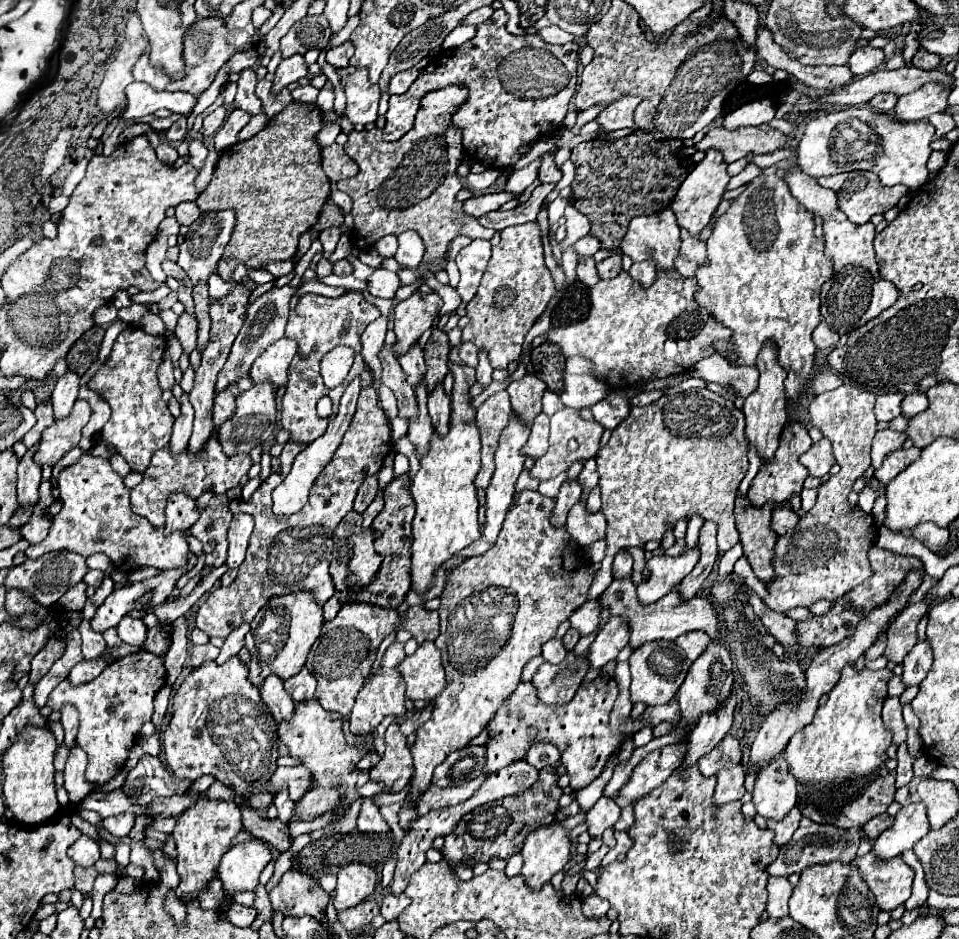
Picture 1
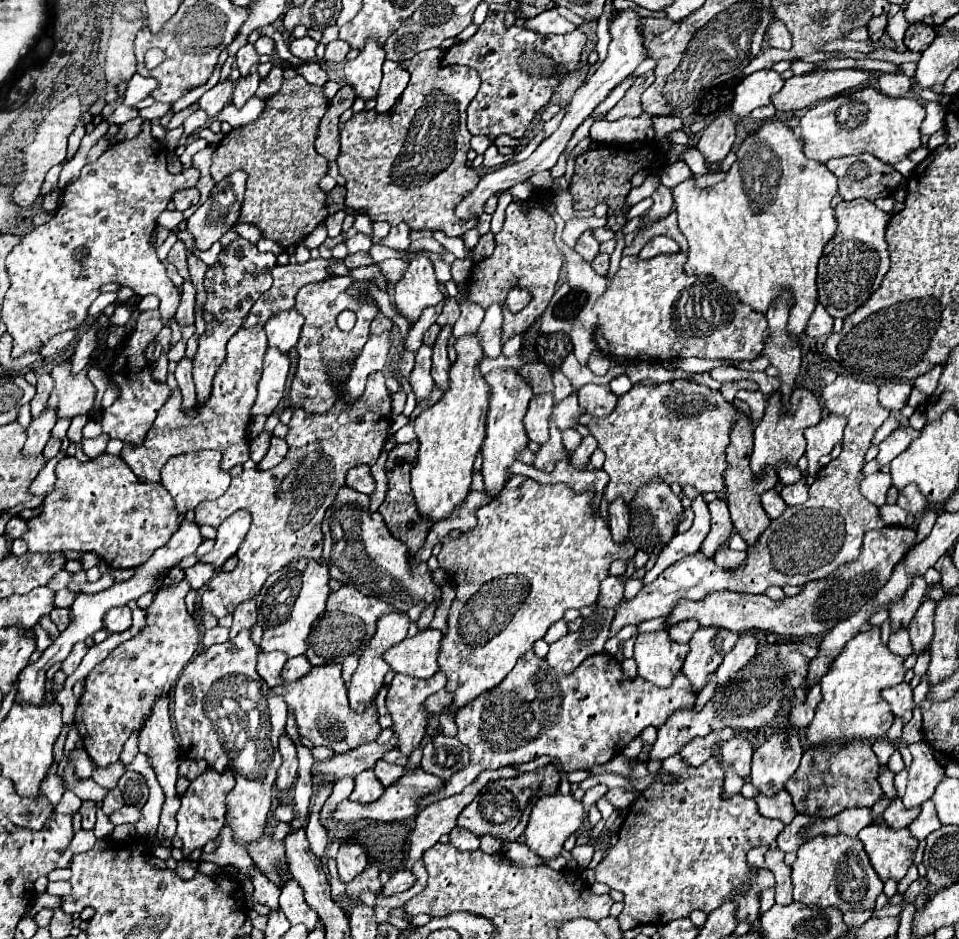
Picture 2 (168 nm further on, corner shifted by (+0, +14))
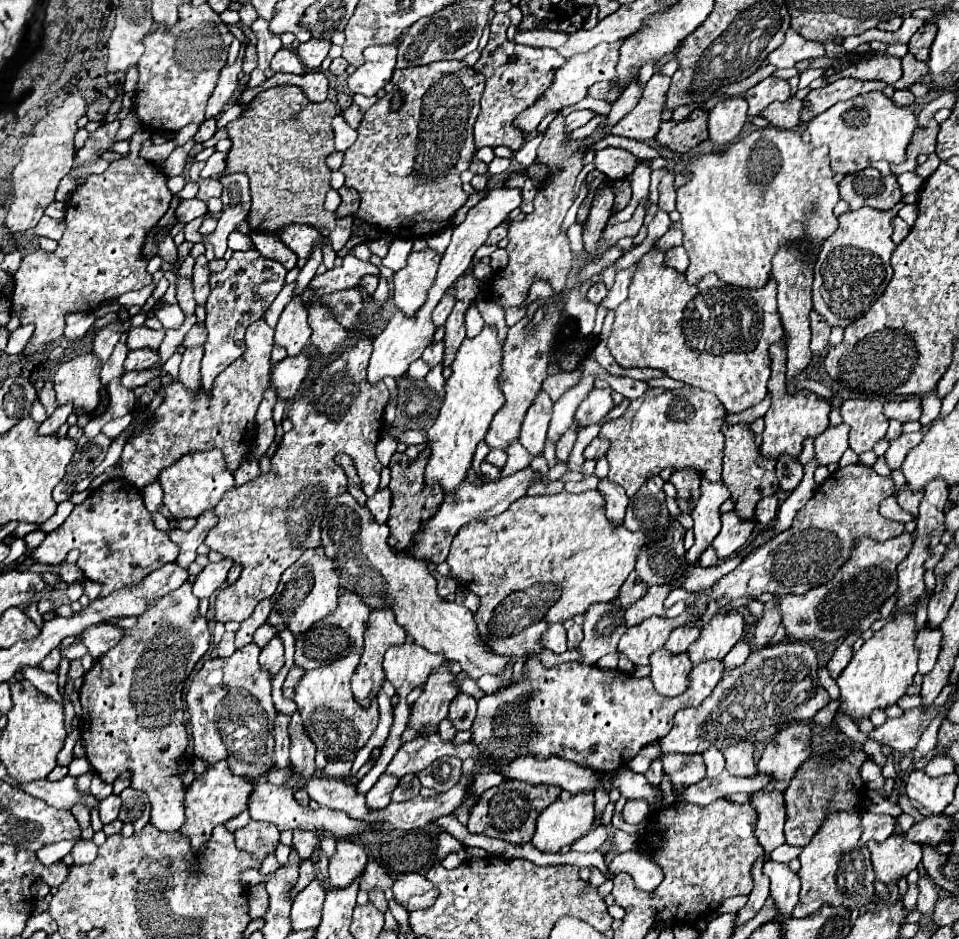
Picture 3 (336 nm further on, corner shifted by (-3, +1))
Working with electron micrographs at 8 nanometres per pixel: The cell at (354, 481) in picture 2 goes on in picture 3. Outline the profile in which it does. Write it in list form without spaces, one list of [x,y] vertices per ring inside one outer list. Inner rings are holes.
[[[346,465],[346,477],[348,477],[348,493],[350,493],[358,503],[366,505],[366,495],[364,495],[364,491],[362,491],[362,487],[360,487],[360,479],[358,479],[358,475],[356,475],[356,471],[354,471],[352,465]]]

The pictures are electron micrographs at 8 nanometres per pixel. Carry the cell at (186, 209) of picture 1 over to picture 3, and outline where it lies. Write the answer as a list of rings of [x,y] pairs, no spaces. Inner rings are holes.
[[[184,199],[180,201],[180,205],[176,207],[176,219],[180,223],[188,223],[200,215],[206,215],[208,213],[208,207],[204,201],[200,199]]]

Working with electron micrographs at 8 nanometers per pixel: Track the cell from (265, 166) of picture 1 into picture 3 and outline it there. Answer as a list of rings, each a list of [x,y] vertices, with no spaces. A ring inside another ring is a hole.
[[[284,85],[262,91],[256,103],[242,113],[240,119],[228,123],[228,137],[232,141],[232,149],[226,157],[226,169],[220,175],[212,175],[220,179],[228,173],[246,173],[250,177],[250,193],[252,207],[248,215],[248,225],[252,231],[262,233],[282,233],[284,227],[292,223],[306,223],[316,229],[332,231],[336,227],[336,215],[324,209],[324,195],[330,189],[330,169],[324,163],[326,155],[334,151],[334,133],[332,133],[332,117],[338,113],[332,101],[312,103],[306,99],[300,87]]]

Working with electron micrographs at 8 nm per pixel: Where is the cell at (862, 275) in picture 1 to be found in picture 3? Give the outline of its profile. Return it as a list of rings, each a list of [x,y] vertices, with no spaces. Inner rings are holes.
[[[900,201],[895,208],[888,211],[878,211],[878,209],[858,209],[858,211],[848,211],[838,217],[838,229],[836,233],[826,239],[822,245],[822,251],[818,253],[816,267],[814,267],[814,285],[812,285],[812,301],[814,301],[814,311],[818,311],[830,327],[848,327],[854,321],[858,321],[884,293],[886,285],[892,279],[892,267],[890,267],[890,255],[896,249],[894,241],[890,239],[892,235],[892,219],[896,217],[898,211],[904,207],[904,202]]]

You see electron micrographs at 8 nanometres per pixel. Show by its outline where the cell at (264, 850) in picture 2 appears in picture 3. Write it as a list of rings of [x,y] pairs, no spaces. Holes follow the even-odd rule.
[[[250,821],[246,827],[234,833],[236,847],[252,855],[254,861],[262,861],[268,855],[276,853],[276,845],[280,843],[280,831],[264,821]]]

